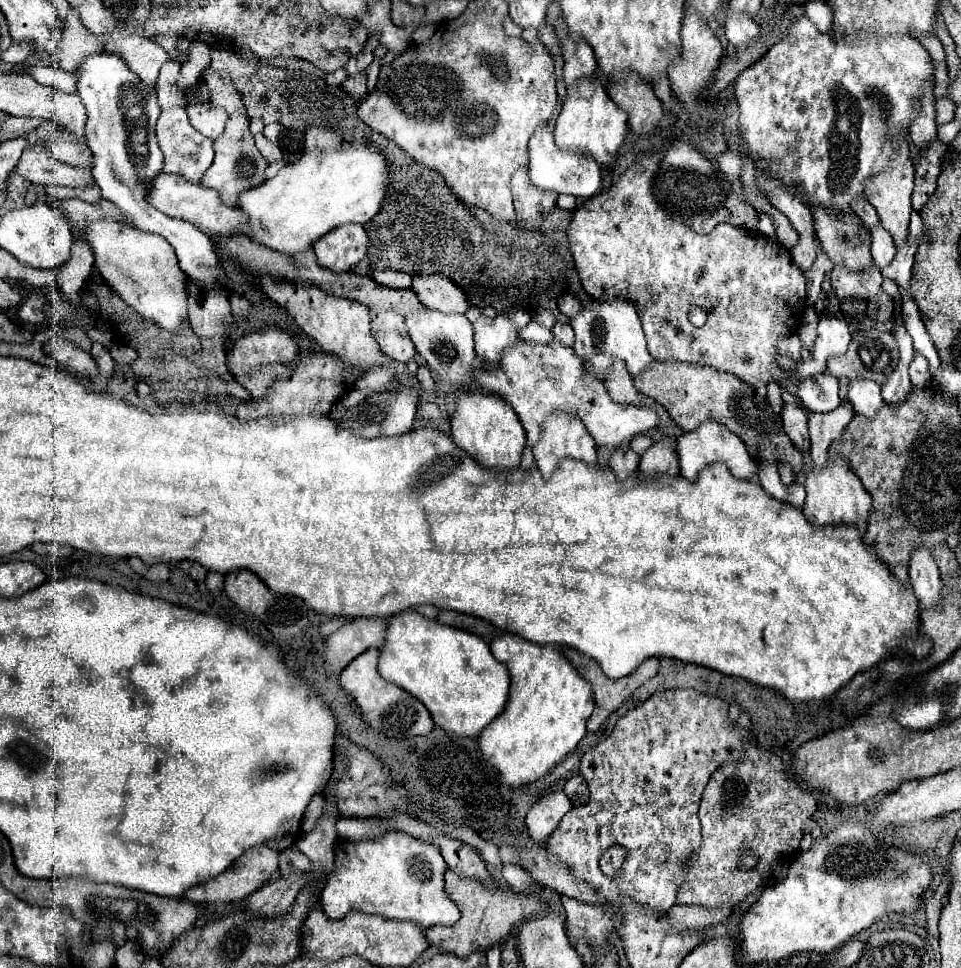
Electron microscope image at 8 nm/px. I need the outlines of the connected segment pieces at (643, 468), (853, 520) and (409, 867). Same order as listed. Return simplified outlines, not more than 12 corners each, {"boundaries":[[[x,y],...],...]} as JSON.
{"boundaries":[[[676,437],[642,455],[642,475],[678,475]],[[840,455],[812,465],[802,513],[812,527],[864,533],[872,499]],[[340,843],[322,911],[454,925],[440,849]]]}

